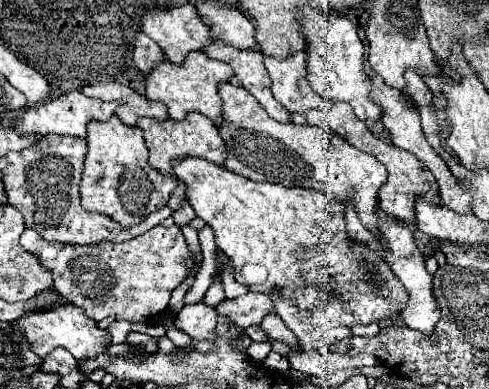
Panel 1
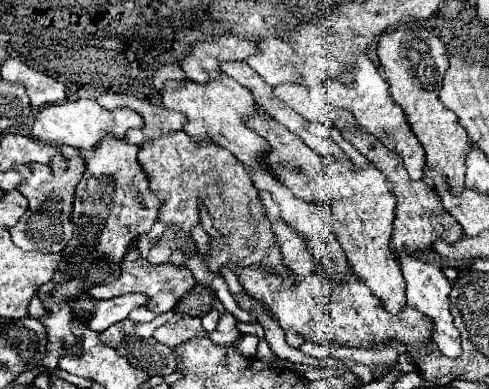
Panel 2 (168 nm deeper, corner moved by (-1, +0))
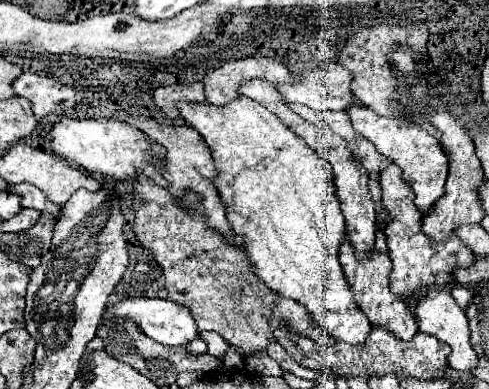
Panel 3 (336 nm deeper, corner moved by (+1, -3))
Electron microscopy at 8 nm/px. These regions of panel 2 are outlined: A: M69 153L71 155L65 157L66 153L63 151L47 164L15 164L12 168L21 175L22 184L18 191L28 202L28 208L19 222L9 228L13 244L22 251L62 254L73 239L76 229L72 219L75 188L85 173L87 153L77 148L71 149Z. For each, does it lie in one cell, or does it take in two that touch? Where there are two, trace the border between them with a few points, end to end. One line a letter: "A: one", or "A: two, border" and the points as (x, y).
A: one

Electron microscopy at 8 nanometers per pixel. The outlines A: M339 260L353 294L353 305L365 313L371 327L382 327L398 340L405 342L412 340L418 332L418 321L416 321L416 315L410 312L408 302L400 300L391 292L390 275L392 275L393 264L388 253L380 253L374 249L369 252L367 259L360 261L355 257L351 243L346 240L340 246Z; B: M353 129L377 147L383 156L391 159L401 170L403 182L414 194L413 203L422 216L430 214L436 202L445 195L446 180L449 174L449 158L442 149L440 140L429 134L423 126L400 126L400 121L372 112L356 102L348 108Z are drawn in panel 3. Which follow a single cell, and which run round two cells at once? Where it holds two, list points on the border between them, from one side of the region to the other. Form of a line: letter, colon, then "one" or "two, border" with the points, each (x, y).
A: one
B: one

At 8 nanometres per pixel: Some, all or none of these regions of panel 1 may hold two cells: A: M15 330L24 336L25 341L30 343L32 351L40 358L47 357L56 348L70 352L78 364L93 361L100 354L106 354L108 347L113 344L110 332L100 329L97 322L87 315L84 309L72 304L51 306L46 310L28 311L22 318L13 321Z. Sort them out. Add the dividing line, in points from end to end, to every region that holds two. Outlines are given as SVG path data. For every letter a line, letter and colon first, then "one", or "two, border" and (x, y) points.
A: one

